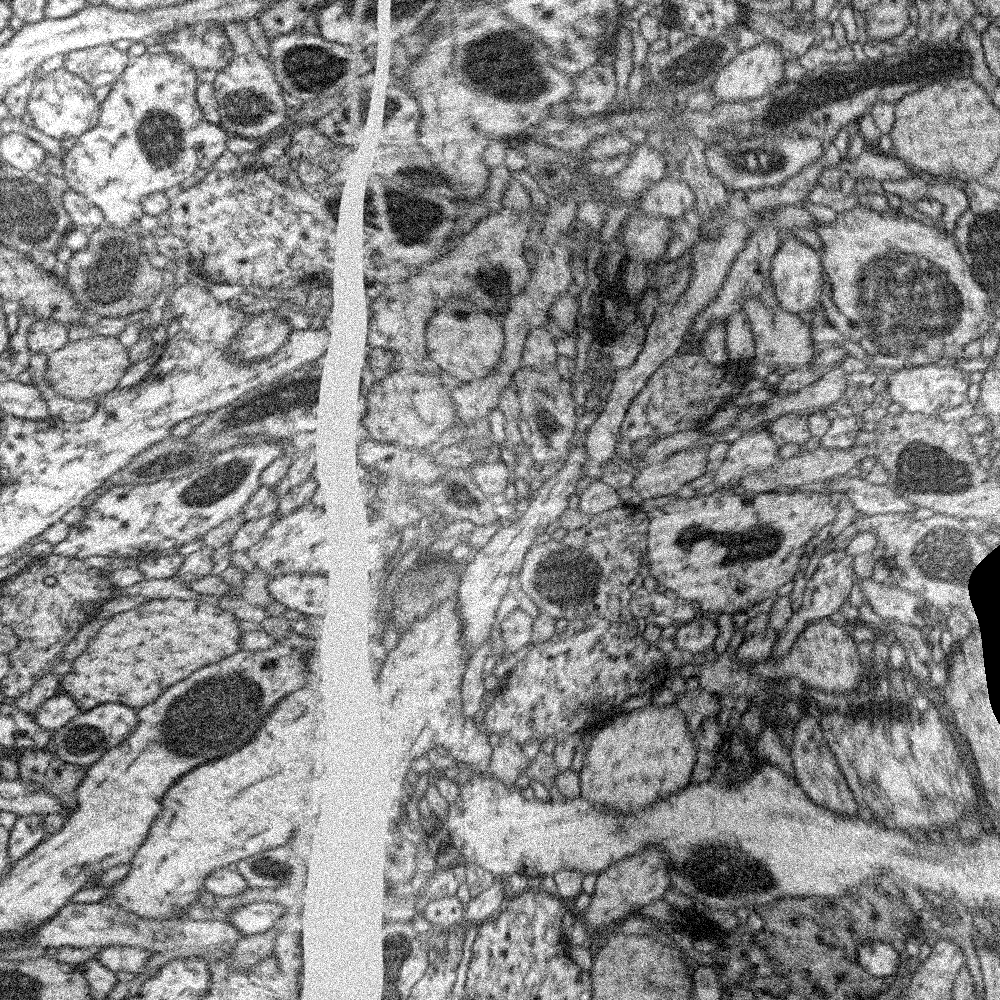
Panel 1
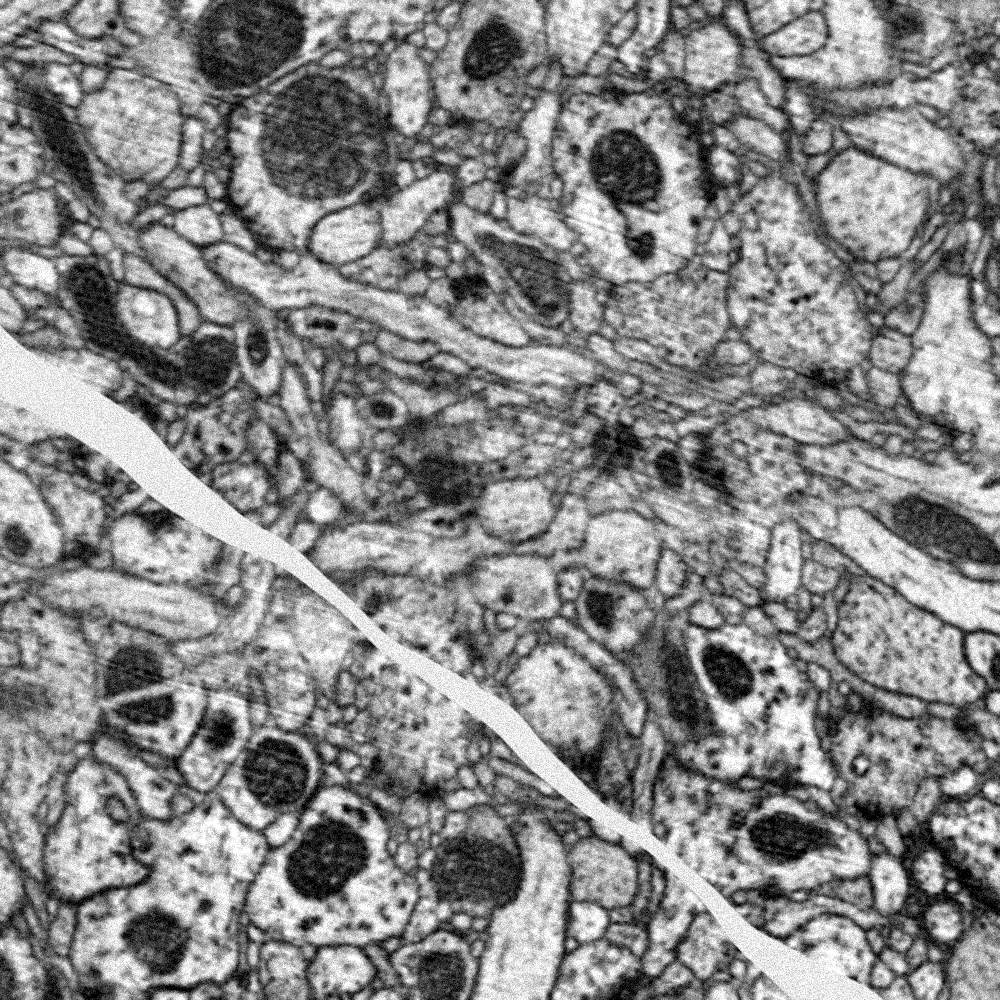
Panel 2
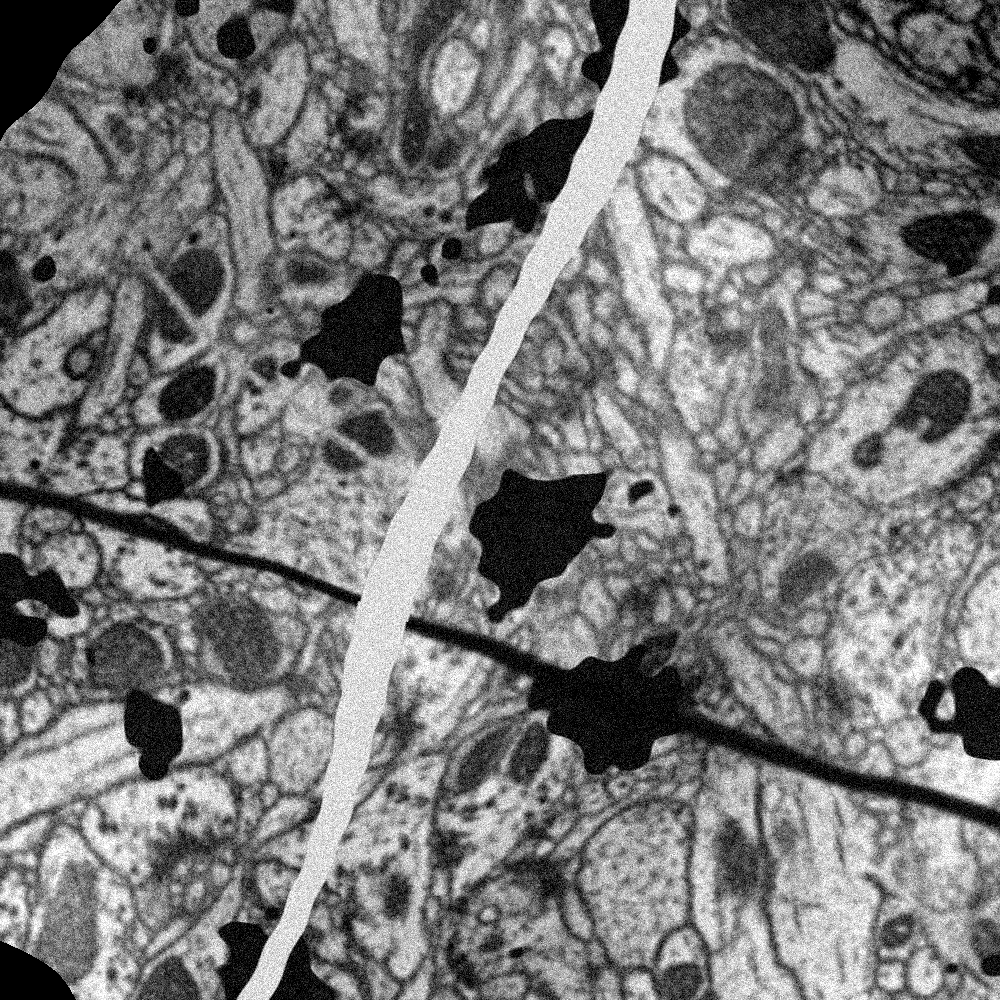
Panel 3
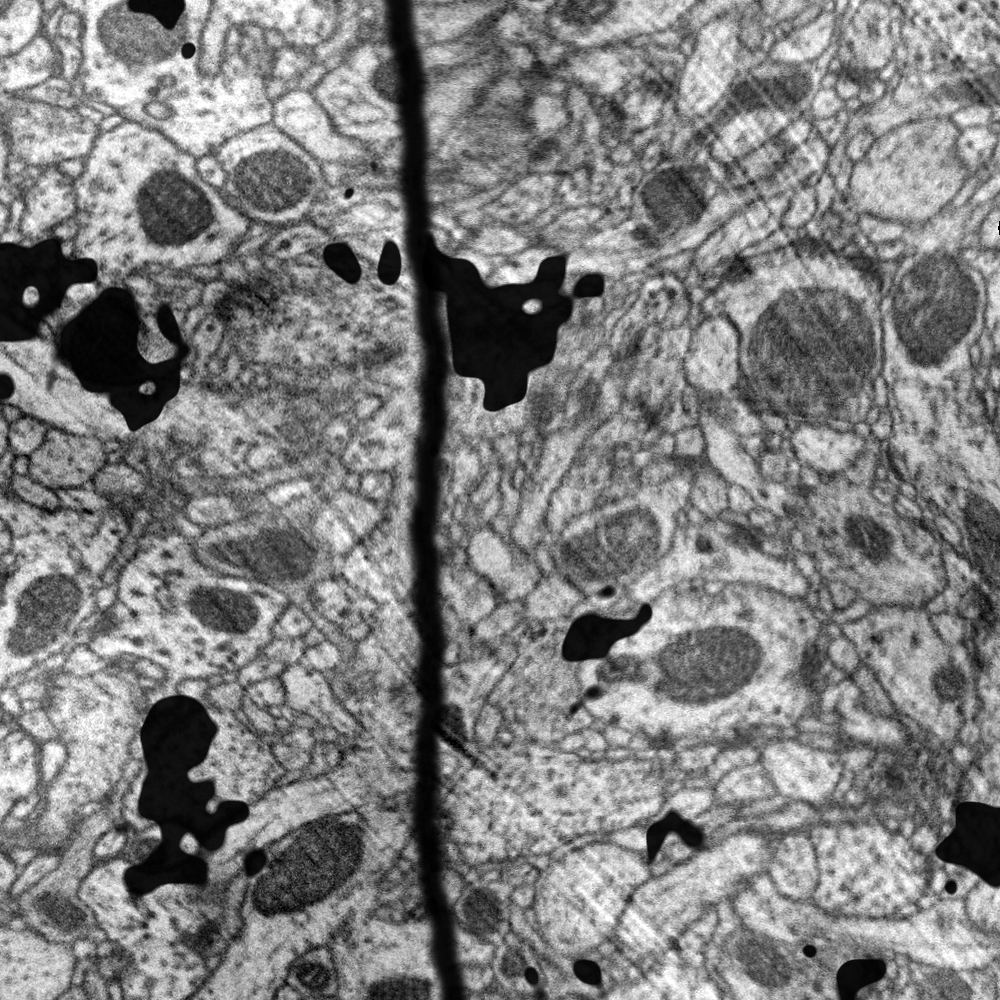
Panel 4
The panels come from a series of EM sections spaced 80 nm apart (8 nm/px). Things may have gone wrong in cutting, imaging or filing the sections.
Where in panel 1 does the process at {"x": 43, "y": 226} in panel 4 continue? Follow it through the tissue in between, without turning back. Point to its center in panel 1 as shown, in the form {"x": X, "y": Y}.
{"x": 62, "y": 106}

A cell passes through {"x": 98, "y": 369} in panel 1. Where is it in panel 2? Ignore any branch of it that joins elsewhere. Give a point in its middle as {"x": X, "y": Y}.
{"x": 604, "y": 873}

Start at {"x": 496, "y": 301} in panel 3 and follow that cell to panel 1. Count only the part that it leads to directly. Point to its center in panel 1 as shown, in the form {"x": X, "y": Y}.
{"x": 644, "y": 239}

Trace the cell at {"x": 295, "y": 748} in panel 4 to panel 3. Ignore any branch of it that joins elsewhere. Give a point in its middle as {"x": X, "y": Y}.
{"x": 659, "y": 768}

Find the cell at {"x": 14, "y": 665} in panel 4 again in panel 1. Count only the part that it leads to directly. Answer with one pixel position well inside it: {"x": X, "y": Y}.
{"x": 51, "y": 468}

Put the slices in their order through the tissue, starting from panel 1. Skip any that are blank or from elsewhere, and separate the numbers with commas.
1, 3, 2, 4

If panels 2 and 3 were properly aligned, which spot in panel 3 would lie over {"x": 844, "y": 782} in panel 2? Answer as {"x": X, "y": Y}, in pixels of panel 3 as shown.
{"x": 465, "y": 914}

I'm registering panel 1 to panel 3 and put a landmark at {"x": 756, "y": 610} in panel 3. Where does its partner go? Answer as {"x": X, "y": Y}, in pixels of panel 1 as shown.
{"x": 530, "y": 562}

